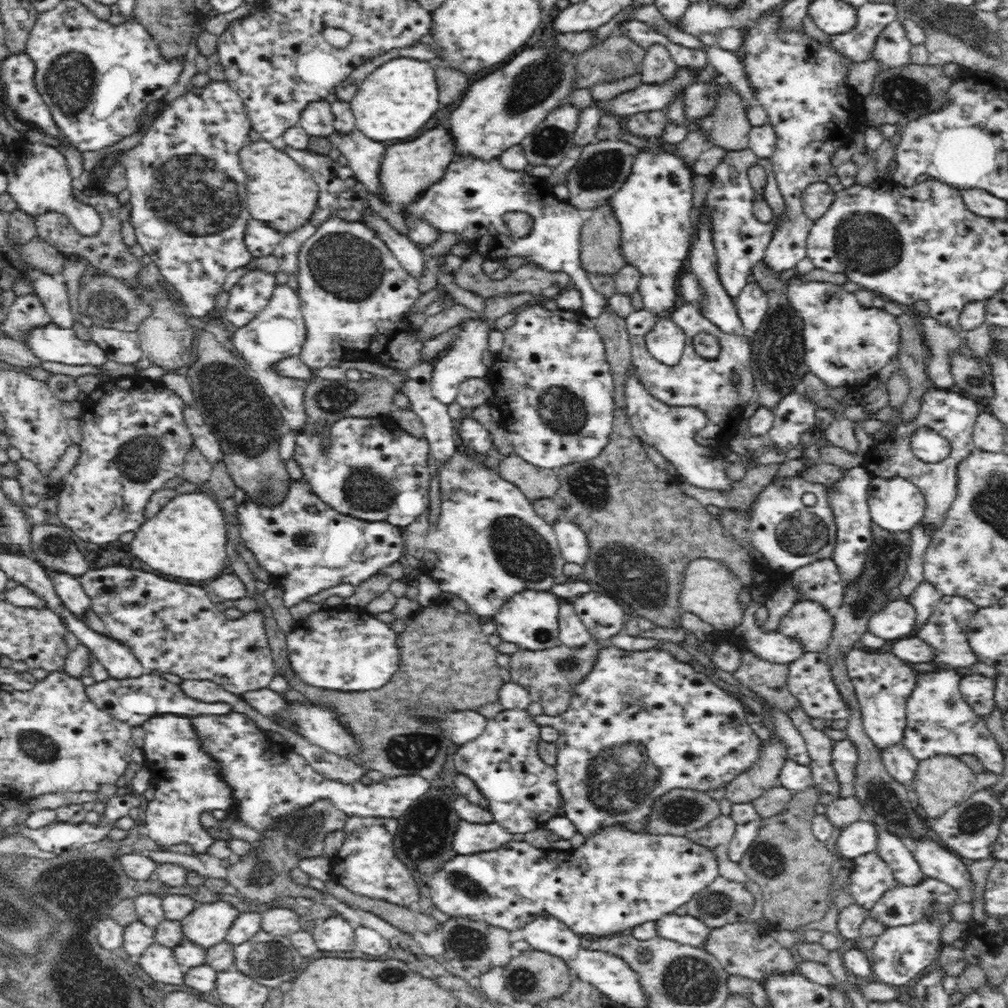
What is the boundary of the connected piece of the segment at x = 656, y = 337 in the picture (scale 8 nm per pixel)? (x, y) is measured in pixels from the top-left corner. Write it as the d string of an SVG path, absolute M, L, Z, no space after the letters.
M660 321L660 324L646 335L646 346L655 360L668 366L678 364L684 350L685 338L673 322Z

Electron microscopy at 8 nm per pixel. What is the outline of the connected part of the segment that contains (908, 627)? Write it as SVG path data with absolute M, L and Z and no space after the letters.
M898 598L870 619L869 631L893 641L916 636L917 614L916 607L910 601Z

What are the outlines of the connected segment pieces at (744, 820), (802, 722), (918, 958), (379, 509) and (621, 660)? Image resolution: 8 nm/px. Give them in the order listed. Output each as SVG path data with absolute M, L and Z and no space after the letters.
M752 803L734 804L730 815L737 822L737 827L727 855L730 860L738 862L757 839L757 834L764 826L764 817Z
M804 709L794 710L788 714L800 735L805 738L811 758L810 768L813 772L814 784L821 790L836 796L838 779L833 767L833 750L836 741L829 738L826 732L818 730L810 723L812 717Z
M930 902L922 908L922 916L912 922L897 927L887 927L884 933L877 936L875 945L866 952L867 959L872 967L872 978L875 982L890 986L906 986L912 980L920 978L924 970L928 970L944 948L942 942L942 928L946 922L942 922L944 915L950 916L953 904L943 904L943 902Z
M383 416L342 417L325 431L300 433L293 453L313 491L337 512L361 520L384 520L396 526L412 526L428 512L430 455L425 438L410 436Z
M604 644L602 652L598 656L598 664L577 686L568 710L558 716L551 717L544 714L538 715L535 719L541 726L551 726L559 732L559 739L556 742L558 758L555 769L558 773L557 785L562 800L564 800L560 811L574 823L578 831L586 836L596 832L598 828L610 824L625 824L626 828L633 829L634 832L642 831L644 818L648 816L651 805L656 798L663 796L662 794L672 790L672 788L693 788L694 790L710 792L722 788L735 776L742 774L746 768L754 764L754 760L758 758L758 746L760 746L760 738L746 723L746 714L741 699L730 695L728 691L724 691L709 677L696 671L690 664L679 662L672 656L672 652L666 652L666 650L651 649L632 652L632 650L620 650L620 648L611 644Z

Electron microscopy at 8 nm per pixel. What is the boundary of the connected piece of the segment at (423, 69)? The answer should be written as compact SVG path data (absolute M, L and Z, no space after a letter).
M400 57L396 60L386 62L380 68L376 68L358 88L354 100L350 102L350 109L356 116L356 126L358 130L378 142L386 140L404 140L414 136L438 110L438 92L436 92L436 82L434 82L433 63L410 59L409 57Z

